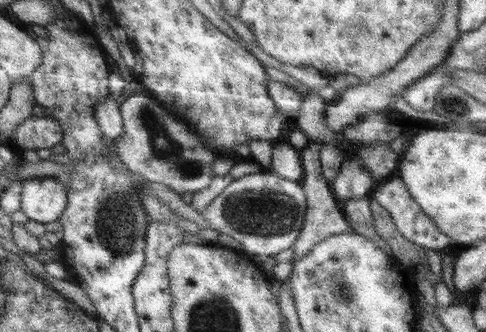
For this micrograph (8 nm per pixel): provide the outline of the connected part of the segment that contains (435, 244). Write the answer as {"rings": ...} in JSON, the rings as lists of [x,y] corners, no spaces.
{"rings":[[[397,174],[396,176],[390,176],[390,178],[374,187],[370,196],[374,200],[377,200],[390,213],[398,232],[414,245],[422,246],[425,249],[442,251],[452,244],[451,238],[446,236],[445,232],[438,230],[436,224],[434,224],[434,220],[424,214],[422,207],[418,206],[418,203],[409,193],[406,183]]]}

